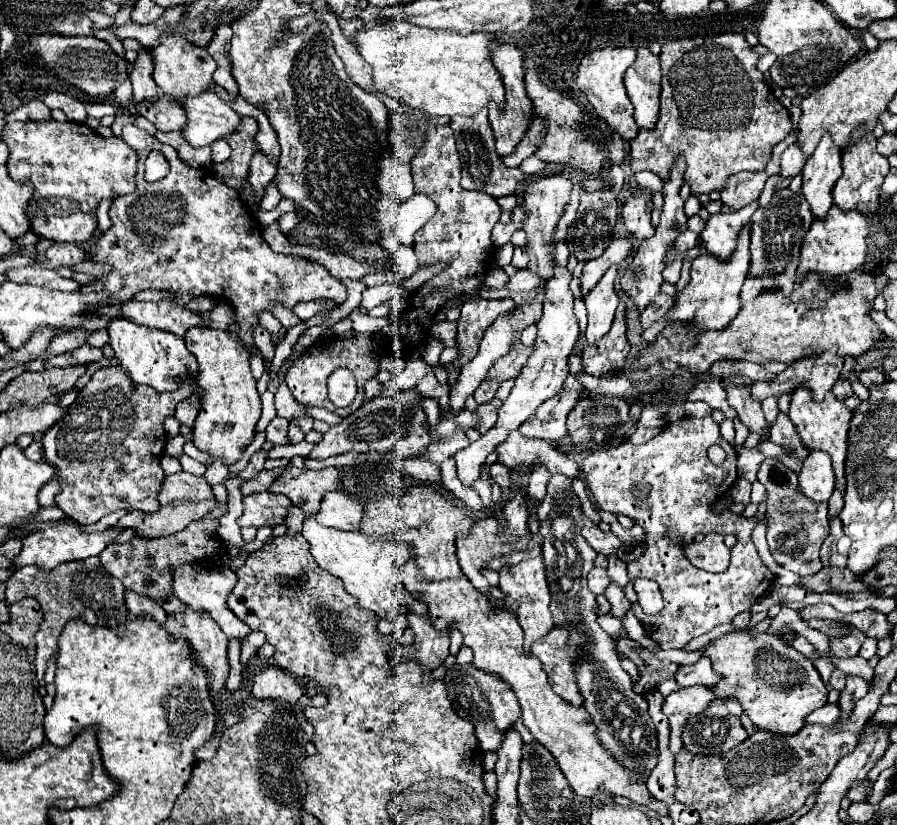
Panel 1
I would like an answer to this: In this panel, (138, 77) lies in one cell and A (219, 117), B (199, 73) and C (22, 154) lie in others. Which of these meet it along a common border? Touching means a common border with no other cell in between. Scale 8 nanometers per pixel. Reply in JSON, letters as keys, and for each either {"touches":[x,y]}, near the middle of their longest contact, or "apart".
{"A":"apart","B":{"touches":[153,77]},"C":"apart"}

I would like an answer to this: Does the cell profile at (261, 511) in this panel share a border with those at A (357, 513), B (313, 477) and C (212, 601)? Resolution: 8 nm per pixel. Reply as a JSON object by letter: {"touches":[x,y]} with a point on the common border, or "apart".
{"A":"apart","B":{"touches":[281,493]},"C":"apart"}

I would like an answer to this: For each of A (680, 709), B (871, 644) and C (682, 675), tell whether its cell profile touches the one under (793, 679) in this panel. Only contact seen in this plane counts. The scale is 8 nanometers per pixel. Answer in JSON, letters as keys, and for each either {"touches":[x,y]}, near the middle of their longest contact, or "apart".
{"A":{"touches":[713,693]},"B":"apart","C":{"touches":[713,670]}}

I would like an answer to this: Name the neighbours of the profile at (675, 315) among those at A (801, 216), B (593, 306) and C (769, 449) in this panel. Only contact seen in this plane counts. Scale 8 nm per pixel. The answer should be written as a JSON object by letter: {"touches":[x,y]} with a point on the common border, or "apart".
{"A":{"touches":[749,252]},"B":"apart","C":"apart"}

